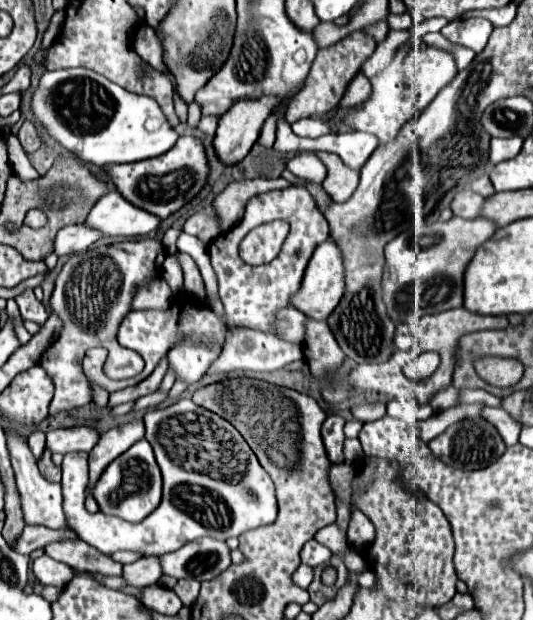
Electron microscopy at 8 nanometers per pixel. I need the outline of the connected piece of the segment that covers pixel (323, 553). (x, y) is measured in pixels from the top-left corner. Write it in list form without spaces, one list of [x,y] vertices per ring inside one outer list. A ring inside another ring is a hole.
[[[312,539],[302,547],[300,557],[302,557],[302,563],[306,563],[310,567],[320,567],[320,565],[326,565],[330,561],[332,551],[328,547],[320,545],[316,539]]]

